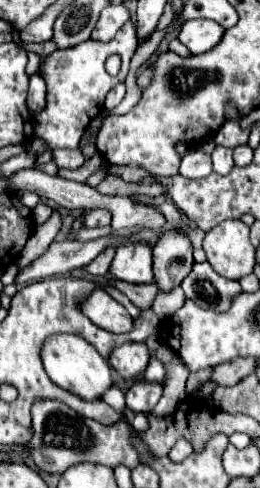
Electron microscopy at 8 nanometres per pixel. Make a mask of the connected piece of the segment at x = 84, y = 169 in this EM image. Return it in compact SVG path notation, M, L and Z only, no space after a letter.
M95 154L91 160L85 160L85 164L81 166L81 168L77 168L77 170L63 170L63 168L59 168L59 172L57 172L57 176L63 176L63 178L69 178L69 180L77 180L77 182L85 182L95 170L99 170L99 166L103 164L103 156L101 154Z

